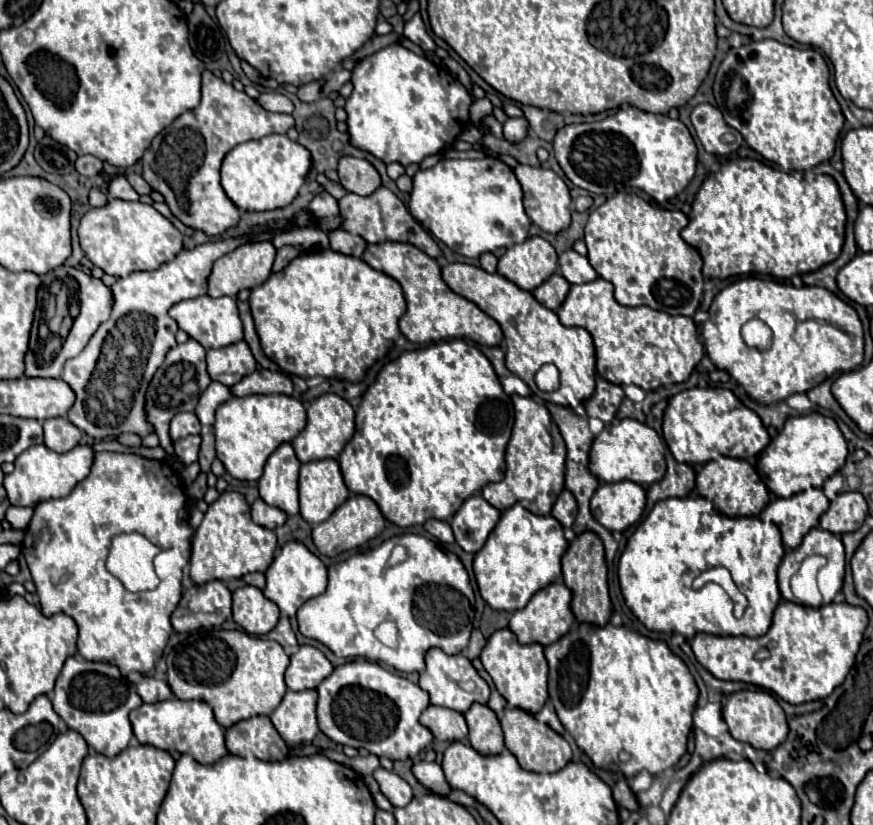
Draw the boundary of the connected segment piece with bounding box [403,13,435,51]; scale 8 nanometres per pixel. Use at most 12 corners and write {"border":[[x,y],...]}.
{"border":[[415,13],[403,35],[425,51],[435,51],[435,41]]}

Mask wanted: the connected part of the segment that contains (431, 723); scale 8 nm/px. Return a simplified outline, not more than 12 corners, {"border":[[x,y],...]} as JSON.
{"border":[[429,705],[419,721],[437,741],[463,741],[465,719]]}

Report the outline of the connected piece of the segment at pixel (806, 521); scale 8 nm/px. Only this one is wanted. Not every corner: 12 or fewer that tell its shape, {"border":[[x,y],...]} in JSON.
{"border":[[821,489],[771,499],[763,521],[795,549],[817,527],[829,499]]}

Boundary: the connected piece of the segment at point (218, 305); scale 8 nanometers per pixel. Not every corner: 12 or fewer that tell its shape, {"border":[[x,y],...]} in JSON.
{"border":[[233,297],[179,301],[169,309],[205,349],[243,339]]}

